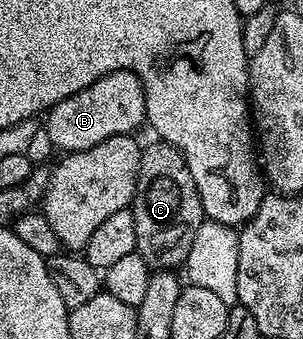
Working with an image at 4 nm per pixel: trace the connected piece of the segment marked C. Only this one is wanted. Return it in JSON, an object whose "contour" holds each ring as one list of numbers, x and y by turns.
{"contour":[[155,143,141,151,136,199,130,205,134,214,136,251,149,269,176,270,187,261,190,246,194,246,194,234,198,234,206,217,186,158,182,158,173,144]]}

